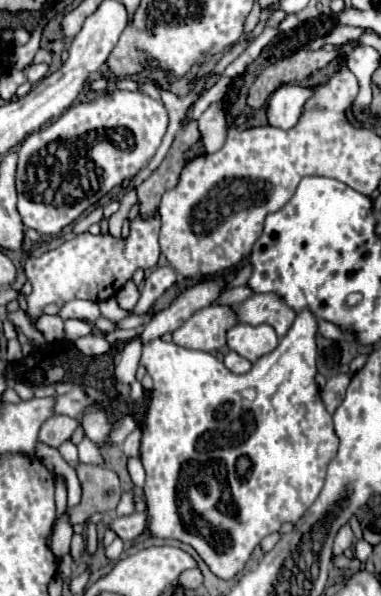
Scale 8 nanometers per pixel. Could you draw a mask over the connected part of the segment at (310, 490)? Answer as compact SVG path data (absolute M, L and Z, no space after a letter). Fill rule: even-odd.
M303 309L297 313L297 319L289 333L279 341L277 349L271 351L269 355L261 357L257 363L253 363L251 371L245 375L235 375L231 373L215 355L203 353L203 351L193 351L193 349L183 349L171 341L163 339L153 339L149 343L143 343L143 355L141 355L141 365L147 369L147 373L153 377L153 391L151 391L151 401L147 409L147 417L143 423L143 439L141 439L141 463L147 471L147 481L145 481L145 499L147 499L147 513L151 515L149 529L153 531L155 537L159 539L177 539L183 543L189 543L199 557L207 563L207 567L221 579L235 579L239 571L245 569L253 549L261 543L263 537L269 533L275 533L281 529L283 523L297 523L305 509L317 499L317 493L323 487L325 471L329 461L337 453L337 435L333 429L333 419L323 407L319 387L315 383L317 375L317 317L309 313L309 309ZM245 387L255 387L257 397L255 401L247 401L239 395L241 389Z

